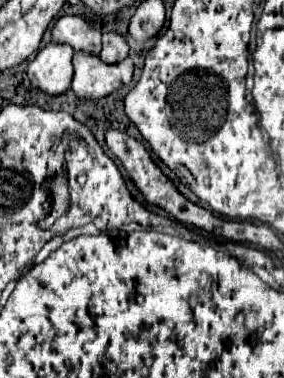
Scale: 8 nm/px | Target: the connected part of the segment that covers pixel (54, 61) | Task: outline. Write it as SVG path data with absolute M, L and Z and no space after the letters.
M51 42L29 62L27 74L33 86L47 94L63 94L73 78L73 48Z

